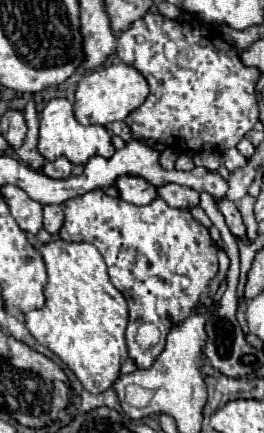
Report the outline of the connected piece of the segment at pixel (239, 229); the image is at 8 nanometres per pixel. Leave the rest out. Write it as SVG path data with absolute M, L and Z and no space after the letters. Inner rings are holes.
M221 200L221 202L217 202L217 206L219 206L219 210L223 212L223 216L225 216L225 220L227 220L227 226L229 226L231 234L233 234L235 238L247 242L245 224L243 224L243 220L241 220L241 214L239 214L237 206L235 206L231 200Z

